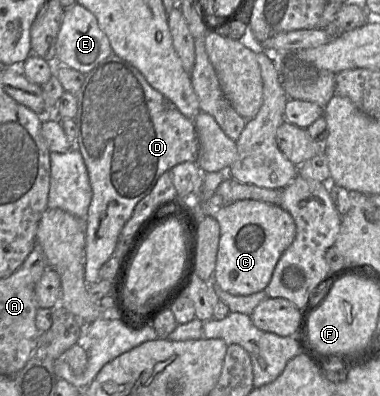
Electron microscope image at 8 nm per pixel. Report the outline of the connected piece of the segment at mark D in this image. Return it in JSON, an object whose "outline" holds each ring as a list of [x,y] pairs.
{"outline":[[[114,53],[85,74],[75,96],[76,148],[83,157],[92,188],[92,200],[85,217],[84,249],[84,277],[89,285],[99,280],[100,268],[113,256],[123,226],[136,204],[150,193],[158,178],[179,163],[197,162],[199,139],[193,119],[183,115],[173,102],[153,88],[136,67]]]}

